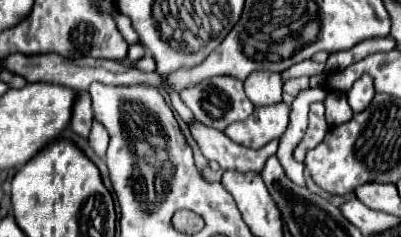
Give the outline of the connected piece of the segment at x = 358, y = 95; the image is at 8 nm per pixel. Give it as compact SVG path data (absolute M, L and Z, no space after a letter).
M363 74L355 84L353 88L347 92L347 100L349 100L349 106L351 110L357 114L361 110L365 110L369 106L369 102L373 100L375 96L375 90L373 90L373 82L369 78L369 74Z

